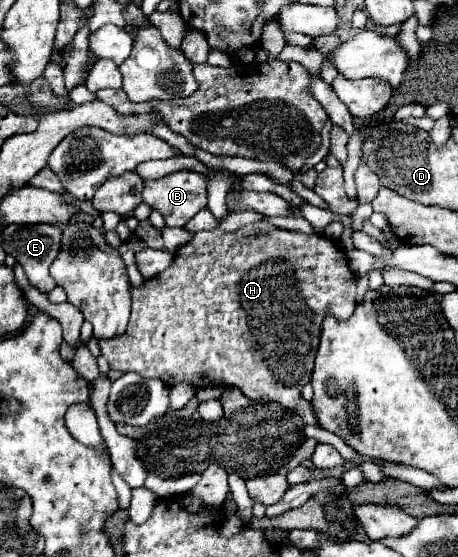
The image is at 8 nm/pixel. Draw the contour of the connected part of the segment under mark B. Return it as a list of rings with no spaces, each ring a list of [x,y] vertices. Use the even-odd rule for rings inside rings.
[[[174,171],[160,179],[146,179],[144,181],[144,203],[158,209],[164,215],[166,227],[184,227],[198,211],[208,209],[208,191],[206,191],[206,177],[196,171]]]

